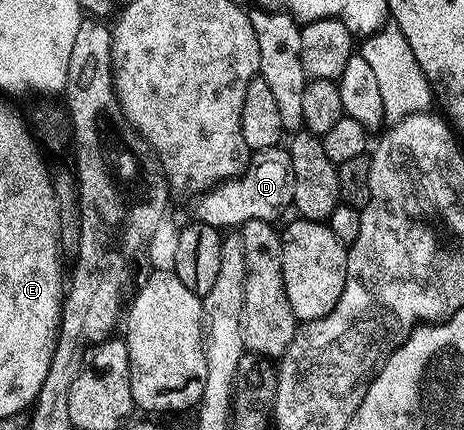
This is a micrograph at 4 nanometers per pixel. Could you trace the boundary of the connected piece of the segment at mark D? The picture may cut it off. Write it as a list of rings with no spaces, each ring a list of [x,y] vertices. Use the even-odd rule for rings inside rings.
[[[279,146],[255,151],[244,173],[229,178],[210,190],[201,191],[191,199],[191,217],[219,230],[238,228],[246,220],[266,219],[272,222],[279,216],[280,210],[291,205],[293,190],[293,166],[287,149]]]

